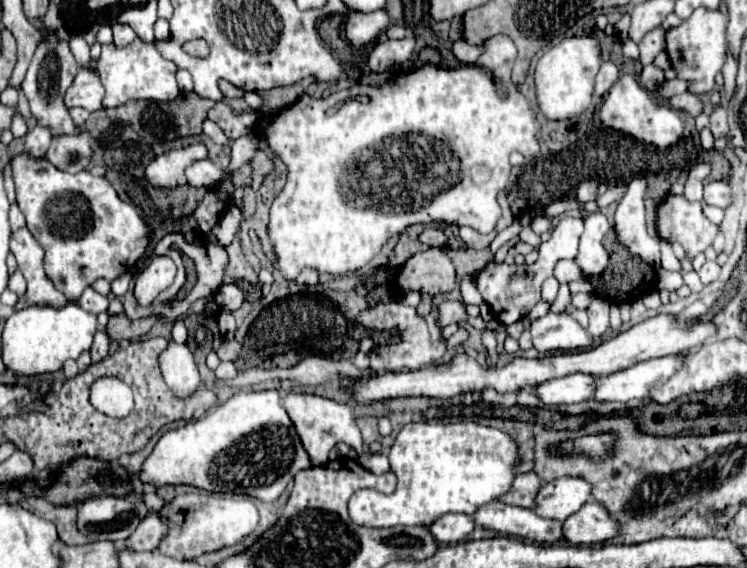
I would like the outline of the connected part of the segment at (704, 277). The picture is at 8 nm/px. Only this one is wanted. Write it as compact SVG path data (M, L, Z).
M707 260L707 262L701 266L701 270L699 270L701 282L703 282L703 284L709 284L709 282L717 280L717 278L719 278L719 272L721 272L719 264L713 262L713 260Z

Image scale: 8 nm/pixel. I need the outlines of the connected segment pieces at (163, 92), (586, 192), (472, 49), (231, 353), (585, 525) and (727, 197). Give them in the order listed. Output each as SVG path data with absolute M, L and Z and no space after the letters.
M135 38L125 48L115 48L113 44L103 46L103 52L99 56L99 62L91 62L93 68L99 68L103 86L105 86L105 108L121 106L129 100L173 100L179 94L175 72L177 68L173 62L161 58L157 54L155 44L145 44L139 38Z
M581 182L581 186L577 188L576 199L579 200L579 202L595 200L595 198L597 198L597 188L599 188L597 182Z
M457 40L457 42L453 42L451 52L455 54L455 58L457 58L459 62L463 62L463 64L475 64L475 60L477 60L477 58L481 56L481 52L483 52L483 46L471 46L471 44L467 44L465 40Z
M223 340L223 344L217 348L217 354L221 360L231 360L235 362L239 358L241 352L241 344L237 340Z
M589 500L577 514L565 520L565 538L571 544L603 544L621 532L619 520L595 500Z
M707 182L703 190L703 202L725 208L731 202L731 190L725 182Z

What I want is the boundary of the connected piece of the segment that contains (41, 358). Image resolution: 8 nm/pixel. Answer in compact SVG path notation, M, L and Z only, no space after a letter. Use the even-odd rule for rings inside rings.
M69 302L65 308L55 310L49 306L27 306L23 310L15 310L3 328L3 362L5 368L21 374L21 376L39 376L39 374L53 374L63 368L63 362L69 358L79 358L81 352L91 348L93 336L97 332L97 316L85 312L79 304Z

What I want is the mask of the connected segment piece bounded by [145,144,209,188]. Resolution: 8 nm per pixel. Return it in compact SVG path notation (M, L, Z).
M191 144L187 148L169 150L157 156L145 170L145 178L155 188L175 188L185 182L185 168L201 158L207 158L205 144Z

